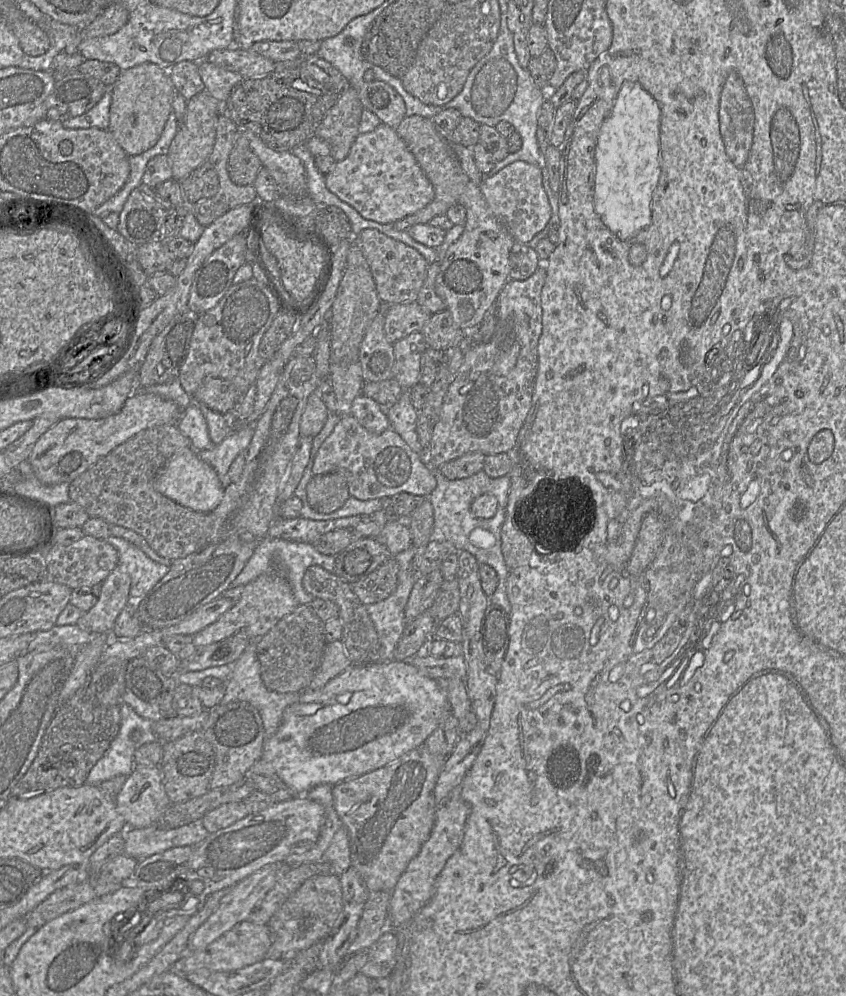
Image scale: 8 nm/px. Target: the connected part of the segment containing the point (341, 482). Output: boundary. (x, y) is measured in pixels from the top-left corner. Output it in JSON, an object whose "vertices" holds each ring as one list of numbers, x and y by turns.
{"vertices":[[339,473,313,475,306,495,310,508,323,515,339,510,350,497,347,481]]}

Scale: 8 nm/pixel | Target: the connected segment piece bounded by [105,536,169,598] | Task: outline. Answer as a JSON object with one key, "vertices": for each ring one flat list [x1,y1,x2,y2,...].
{"vertices":[[109,536,105,539,119,554,118,564,123,566,130,576,129,597,144,597,168,572,169,567,150,559,131,542]]}

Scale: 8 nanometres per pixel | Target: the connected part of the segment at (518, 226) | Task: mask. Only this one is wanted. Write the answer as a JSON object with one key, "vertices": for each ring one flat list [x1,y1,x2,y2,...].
{"vertices":[[515,161,492,176,485,176,480,190,494,216,504,225,516,242,529,243,549,222,552,209,543,187,541,165]]}

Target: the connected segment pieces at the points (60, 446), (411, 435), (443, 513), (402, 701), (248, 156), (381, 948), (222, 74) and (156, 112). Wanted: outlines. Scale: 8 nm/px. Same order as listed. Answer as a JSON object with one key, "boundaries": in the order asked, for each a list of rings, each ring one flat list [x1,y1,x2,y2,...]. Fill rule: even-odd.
{"boundaries":[[[136,391,118,413,106,418,61,419,39,438,27,461,42,484,69,483,141,431,164,424,177,425,180,417,181,410,174,402,154,394]],[[403,389,400,399,395,404,382,407,391,428,402,437,412,451,422,455,427,463,427,451,422,448,416,431,417,410,411,403,409,389]],[[433,469,437,485,427,497,433,508,434,527,442,532,451,549,467,551,472,554,479,564,491,566,498,578,498,585,494,594,490,597,492,604,500,606,508,615,511,613,511,605,507,596,507,578,509,569,506,566,501,549,501,530,505,521,508,494,510,490,510,477,508,475,491,478,483,469,476,474,459,480,448,480,439,469],[484,493,492,494,497,499,497,511,490,519,474,518,470,507,472,502]],[[390,660,366,665,351,665,320,689,306,689,301,692,298,701,287,707,284,711,281,724,277,731,272,736,266,738,261,758,270,763,279,777,297,796,300,796,319,784,330,784,334,786,394,762,413,749,422,746,447,714,449,714,449,702,446,690,441,682,420,673,410,661]],[[240,132,227,163,231,181,238,186,253,185,261,167,258,156,252,151,248,141]],[[387,929,370,947,359,972,370,979,389,977,396,964,397,952,395,931]],[[206,60,195,63,198,63,205,90,221,104,226,102,233,87,244,79,241,75,227,71]],[[143,63,122,71,111,89,108,131,128,156,139,155,159,140,175,93,167,71,154,63]]]}

